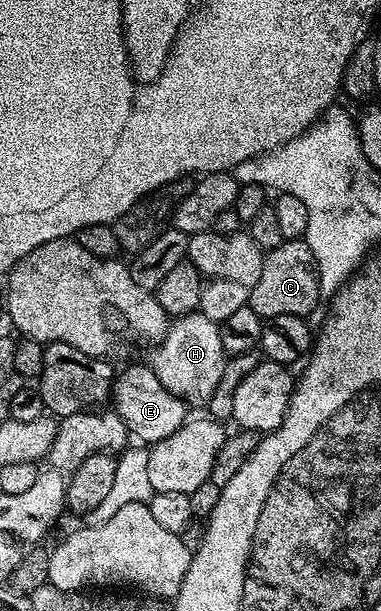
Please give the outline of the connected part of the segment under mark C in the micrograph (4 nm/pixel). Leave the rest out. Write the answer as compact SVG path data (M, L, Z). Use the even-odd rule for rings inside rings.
M291 238L283 240L275 250L265 255L260 280L249 287L248 305L263 320L276 316L310 316L318 306L318 298L320 299L318 269L312 256L312 248L308 248L303 239Z

